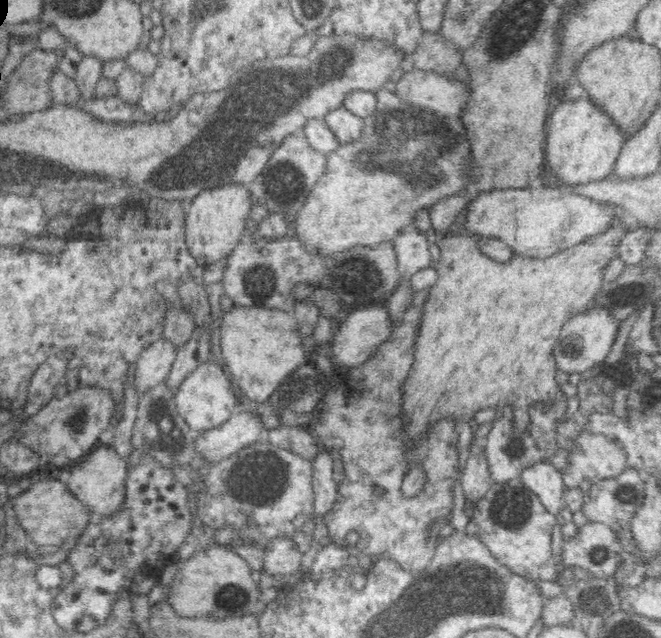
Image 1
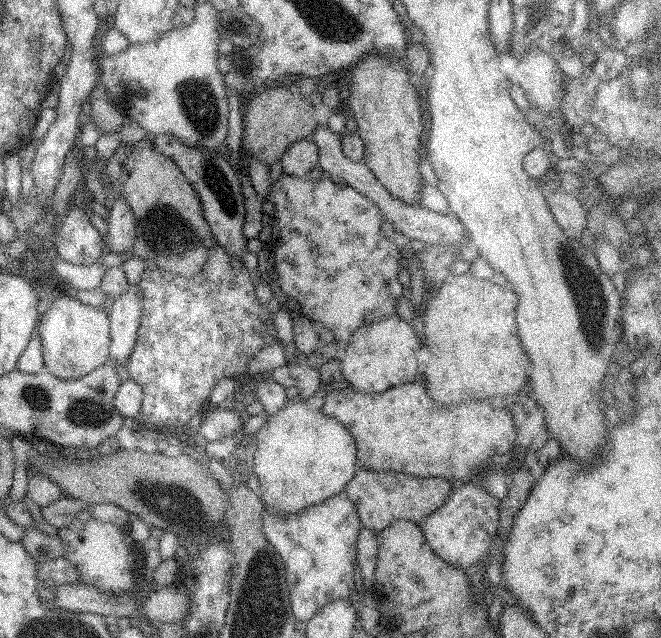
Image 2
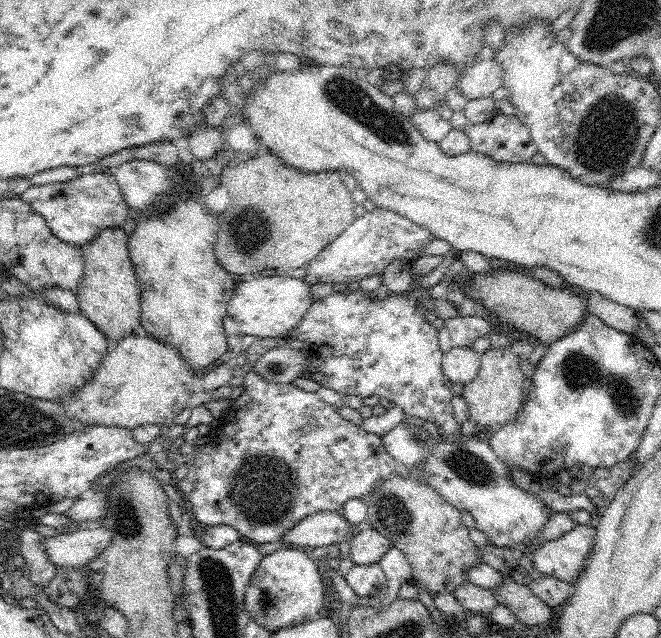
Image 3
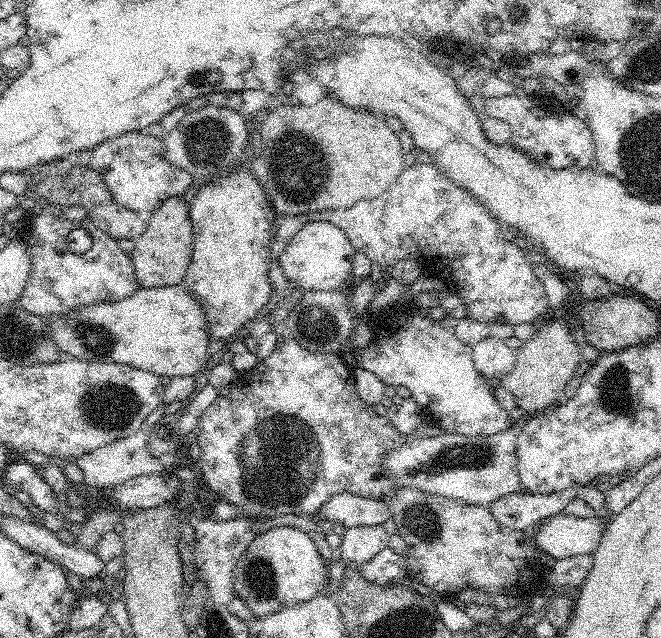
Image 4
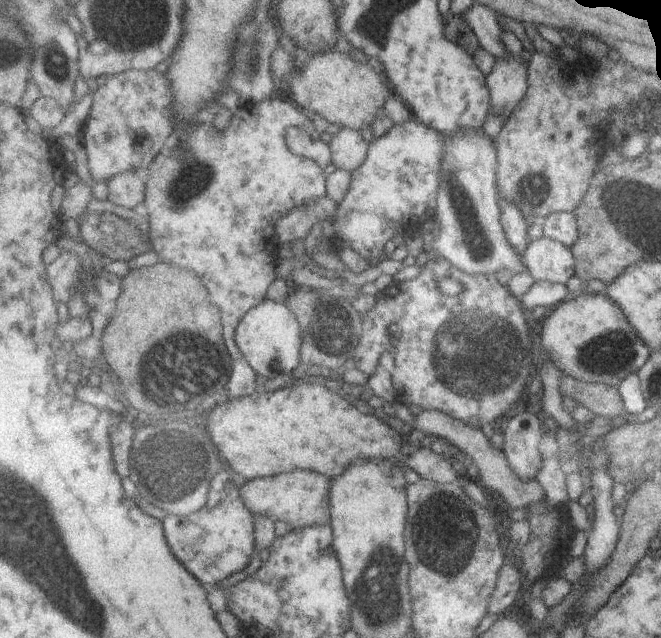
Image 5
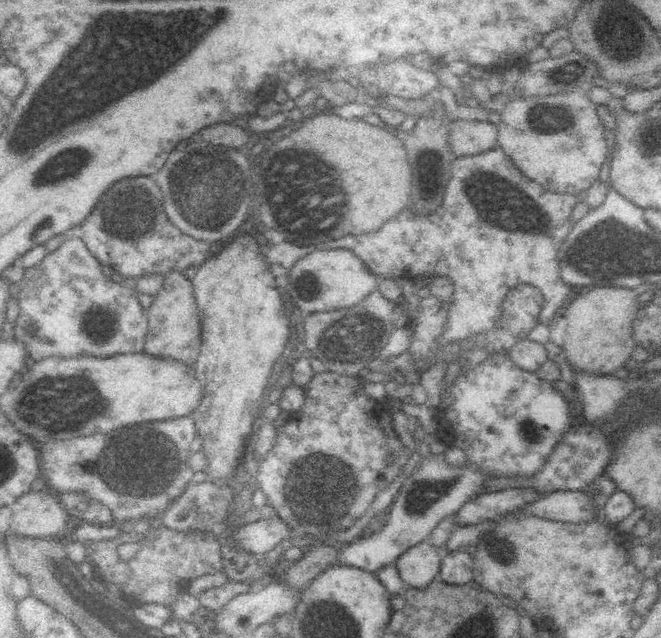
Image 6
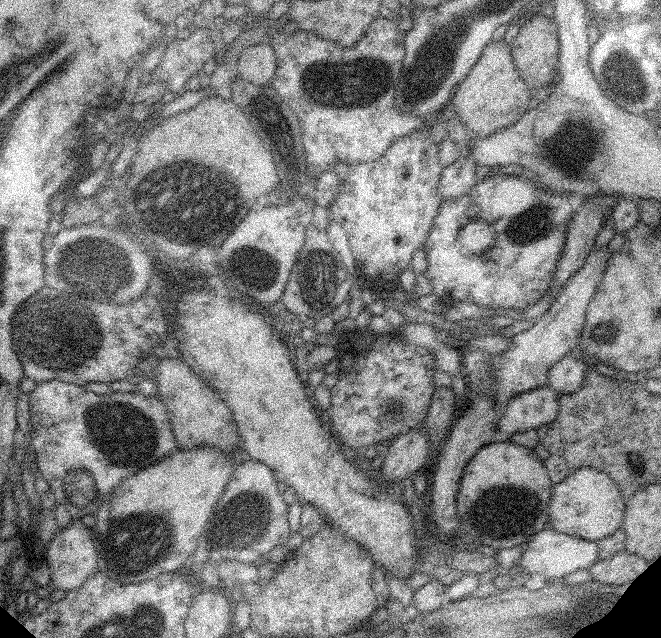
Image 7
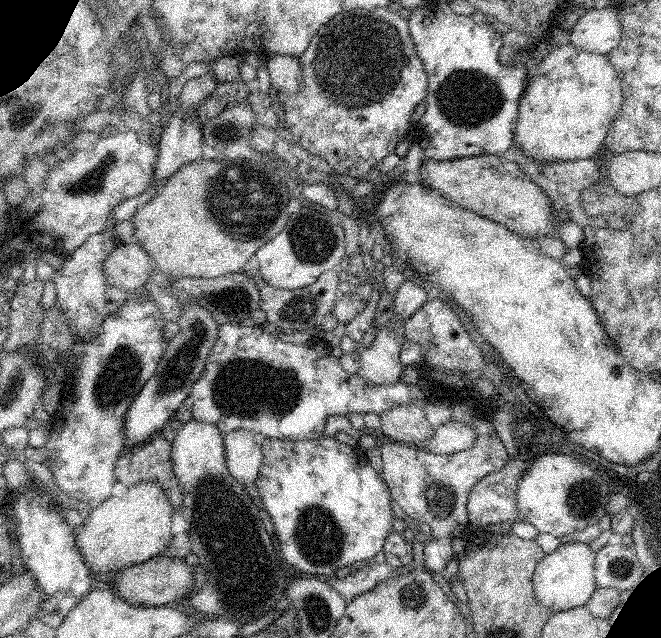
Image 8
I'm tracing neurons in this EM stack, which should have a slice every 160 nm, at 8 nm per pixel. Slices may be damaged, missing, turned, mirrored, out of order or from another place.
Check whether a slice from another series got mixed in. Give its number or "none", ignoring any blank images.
1

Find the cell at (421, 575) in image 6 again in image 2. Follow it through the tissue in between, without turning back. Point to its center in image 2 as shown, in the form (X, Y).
(119, 228)

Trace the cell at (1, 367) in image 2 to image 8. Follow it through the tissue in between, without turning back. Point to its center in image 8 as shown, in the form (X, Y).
(563, 581)

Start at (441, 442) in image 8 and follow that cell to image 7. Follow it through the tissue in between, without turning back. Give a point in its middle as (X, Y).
(410, 452)

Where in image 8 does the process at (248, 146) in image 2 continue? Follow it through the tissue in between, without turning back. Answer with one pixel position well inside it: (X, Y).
(118, 533)

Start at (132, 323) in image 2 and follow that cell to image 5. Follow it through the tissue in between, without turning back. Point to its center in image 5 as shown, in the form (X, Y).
(517, 231)

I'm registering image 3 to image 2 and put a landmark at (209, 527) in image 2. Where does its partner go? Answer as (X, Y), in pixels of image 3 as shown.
(88, 470)

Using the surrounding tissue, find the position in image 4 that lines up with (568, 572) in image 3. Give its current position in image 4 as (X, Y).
(593, 554)

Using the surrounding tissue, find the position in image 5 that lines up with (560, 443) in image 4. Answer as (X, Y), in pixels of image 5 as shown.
(423, 75)

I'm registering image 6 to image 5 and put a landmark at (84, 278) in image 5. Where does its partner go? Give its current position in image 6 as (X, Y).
(388, 95)

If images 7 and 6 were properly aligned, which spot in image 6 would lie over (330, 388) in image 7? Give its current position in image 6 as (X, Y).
(287, 421)

